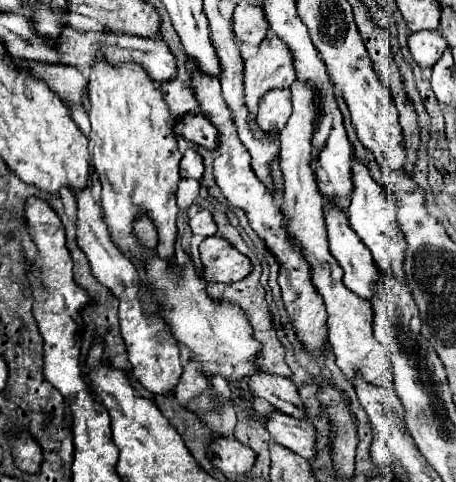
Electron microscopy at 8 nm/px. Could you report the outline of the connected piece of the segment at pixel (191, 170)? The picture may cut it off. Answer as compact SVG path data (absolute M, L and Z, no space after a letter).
M188 148L182 156L182 162L180 162L180 176L182 178L194 178L194 180L202 180L202 174L204 174L204 164L202 164L202 156L194 150L194 148Z

